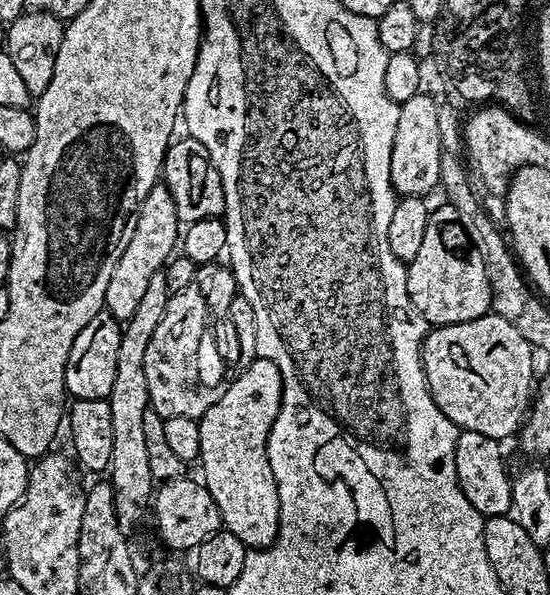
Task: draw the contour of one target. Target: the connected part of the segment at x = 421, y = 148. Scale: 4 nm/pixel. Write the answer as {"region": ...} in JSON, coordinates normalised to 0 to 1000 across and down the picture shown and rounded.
{"region":[[[776,155],[725,173],[727,193],[716,222],[716,249],[709,255],[709,303],[722,328],[771,333],[800,313],[800,255],[796,229],[796,171]]]}

